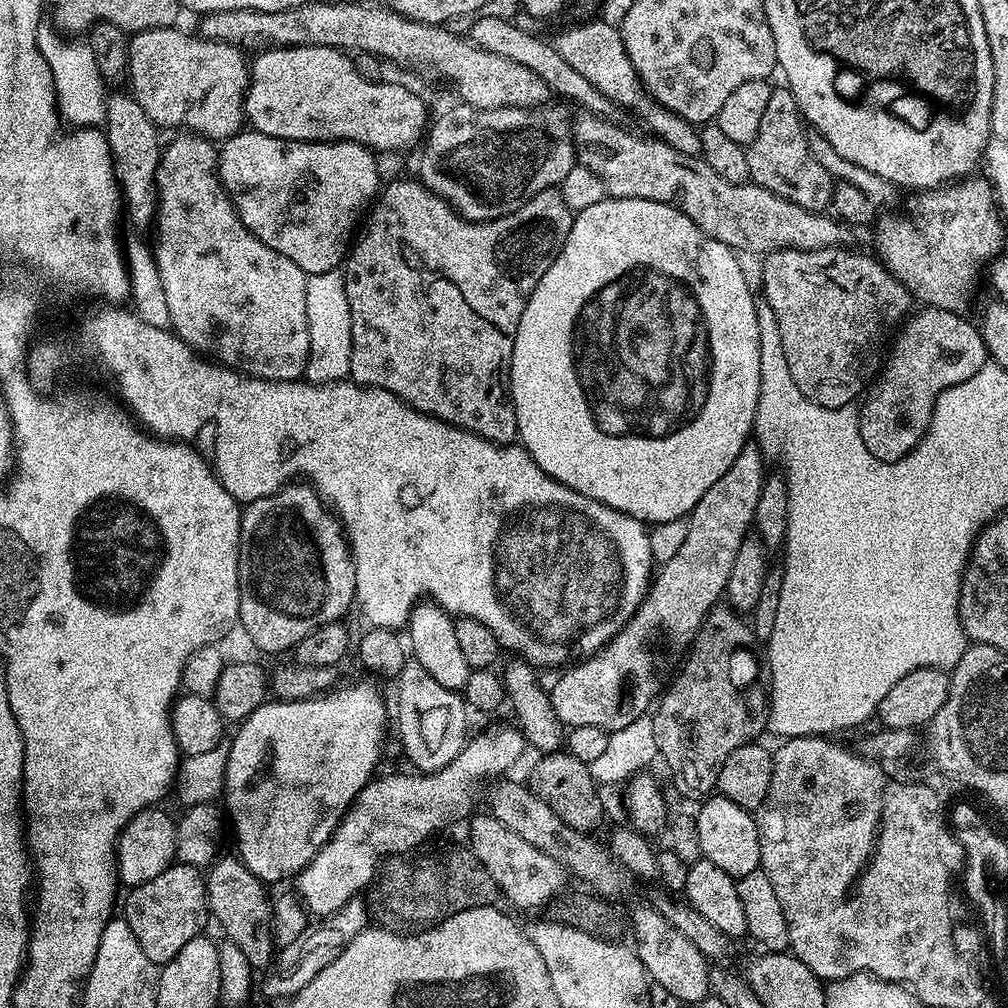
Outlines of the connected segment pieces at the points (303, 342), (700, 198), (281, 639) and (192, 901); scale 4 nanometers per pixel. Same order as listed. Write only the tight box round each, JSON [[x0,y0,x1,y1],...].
[[154,135,310,380],[572,115,849,254],[238,482,356,652],[122,862,209,966]]

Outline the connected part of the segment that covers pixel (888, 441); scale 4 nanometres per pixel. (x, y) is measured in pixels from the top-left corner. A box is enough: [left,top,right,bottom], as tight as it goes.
[858,306,990,464]

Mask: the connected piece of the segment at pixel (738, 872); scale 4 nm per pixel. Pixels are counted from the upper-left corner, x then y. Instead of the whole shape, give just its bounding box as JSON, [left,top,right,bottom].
[694,794,760,878]

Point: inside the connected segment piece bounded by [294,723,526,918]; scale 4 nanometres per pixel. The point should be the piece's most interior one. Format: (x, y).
(392, 815)

